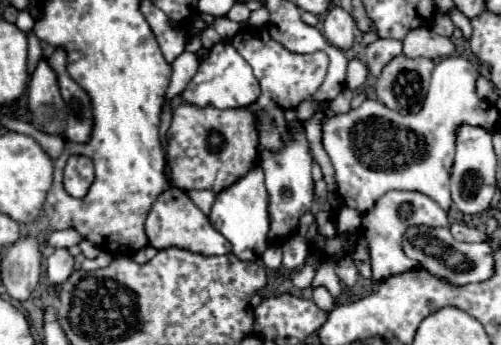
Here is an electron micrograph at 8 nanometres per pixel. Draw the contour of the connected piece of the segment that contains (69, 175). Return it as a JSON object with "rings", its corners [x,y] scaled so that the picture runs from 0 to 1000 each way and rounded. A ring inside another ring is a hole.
{"rings":[[[142,452],[130,493],[126,493],[126,533],[130,551],[150,568],[166,574],[186,533],[186,470],[170,452]]]}

